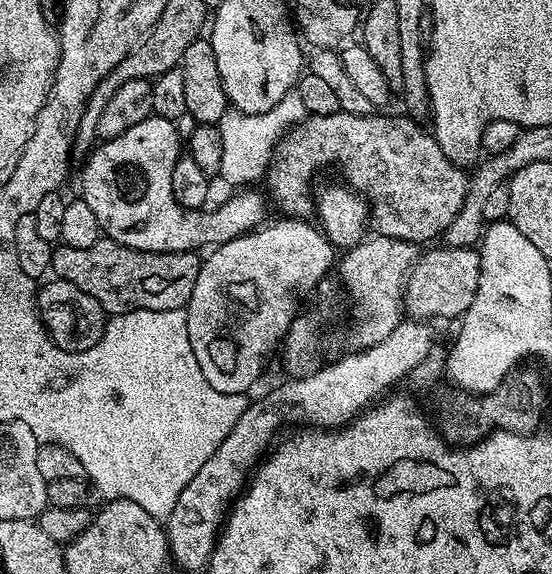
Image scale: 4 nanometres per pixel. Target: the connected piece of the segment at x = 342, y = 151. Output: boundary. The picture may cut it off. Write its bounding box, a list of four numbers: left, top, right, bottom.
[266,112,469,243]

